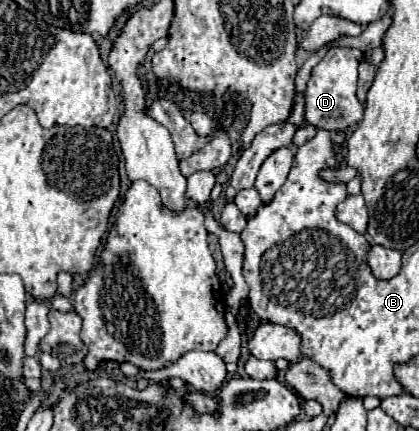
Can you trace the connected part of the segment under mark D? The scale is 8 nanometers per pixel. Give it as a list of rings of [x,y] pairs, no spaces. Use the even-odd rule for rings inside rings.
[[[333,48],[327,50],[323,60],[311,70],[311,78],[305,90],[305,120],[317,128],[331,132],[351,130],[363,118],[363,106],[355,96],[357,88],[357,66],[363,60],[363,52],[355,48]]]

